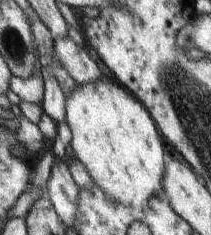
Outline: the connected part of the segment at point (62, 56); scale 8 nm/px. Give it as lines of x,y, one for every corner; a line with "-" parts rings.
70,37
54,40
55,52
64,68
72,75
78,85
104,78
98,62
85,50
84,44
76,44

